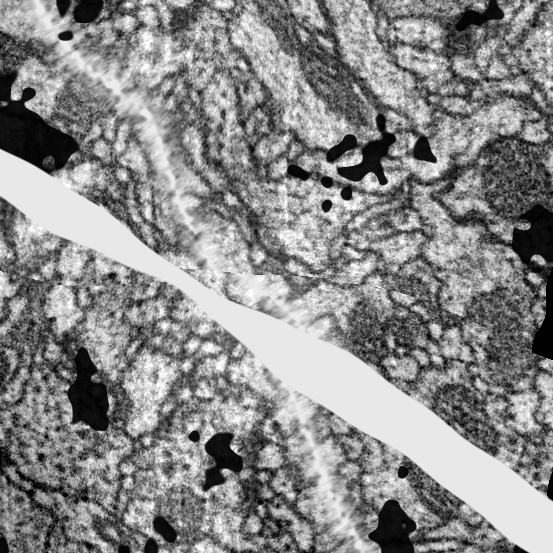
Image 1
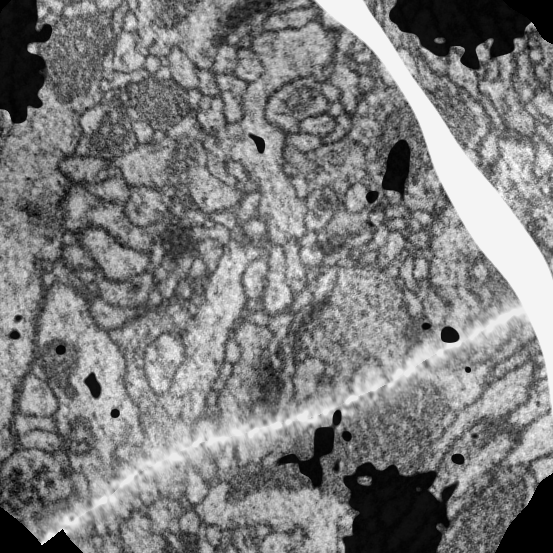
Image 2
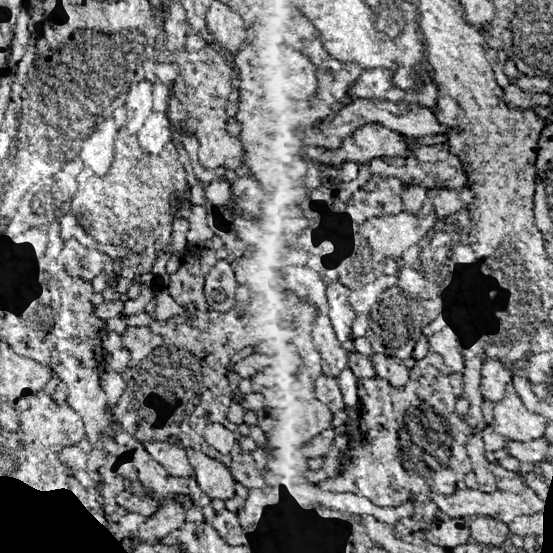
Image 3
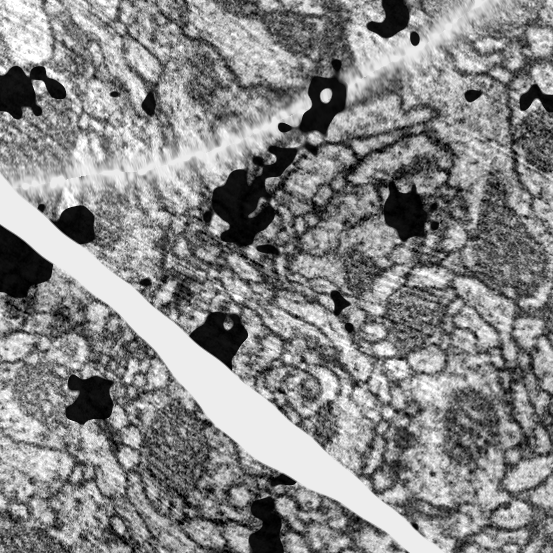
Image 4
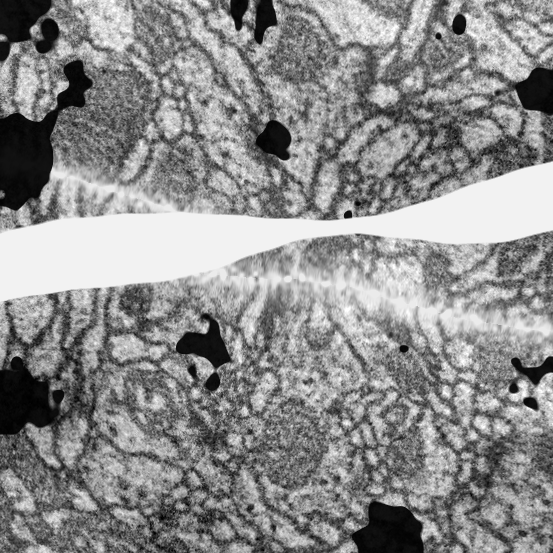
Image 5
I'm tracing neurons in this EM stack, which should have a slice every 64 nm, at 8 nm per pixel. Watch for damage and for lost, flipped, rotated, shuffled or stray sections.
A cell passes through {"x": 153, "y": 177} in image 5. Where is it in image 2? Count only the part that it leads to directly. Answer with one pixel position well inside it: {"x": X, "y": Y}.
{"x": 364, "y": 314}

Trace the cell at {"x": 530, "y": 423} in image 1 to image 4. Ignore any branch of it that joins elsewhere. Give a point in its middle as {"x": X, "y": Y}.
{"x": 528, "y": 327}

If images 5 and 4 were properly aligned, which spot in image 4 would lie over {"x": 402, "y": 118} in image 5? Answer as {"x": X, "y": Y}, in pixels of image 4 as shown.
{"x": 328, "y": 143}

